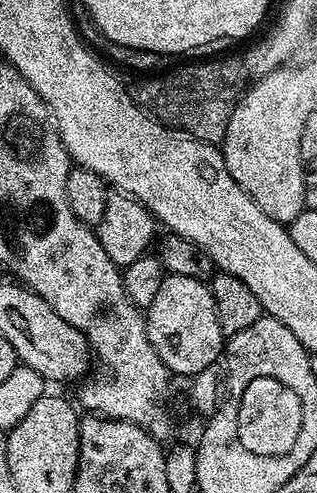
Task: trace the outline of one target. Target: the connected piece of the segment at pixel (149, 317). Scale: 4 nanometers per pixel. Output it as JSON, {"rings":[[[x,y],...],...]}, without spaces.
{"rings":[[[166,274],[152,304],[145,307],[144,317],[148,340],[171,375],[199,374],[223,357],[224,335],[214,297],[203,279]]]}

